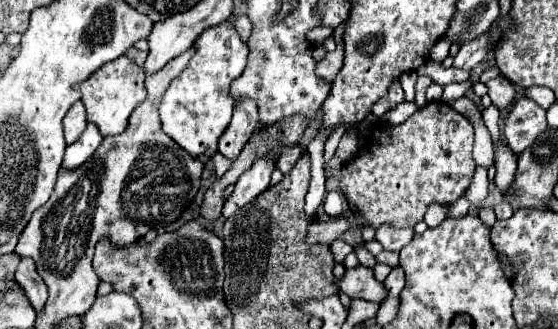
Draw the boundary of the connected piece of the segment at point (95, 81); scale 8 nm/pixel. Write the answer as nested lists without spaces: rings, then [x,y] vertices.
[[[126,55],[108,61],[102,65],[94,75],[90,75],[82,85],[78,85],[82,93],[82,103],[86,107],[86,117],[90,123],[94,123],[100,131],[102,137],[112,137],[120,135],[128,127],[128,117],[134,111],[138,103],[146,99],[146,89],[144,89],[144,69],[138,67],[132,59]]]

